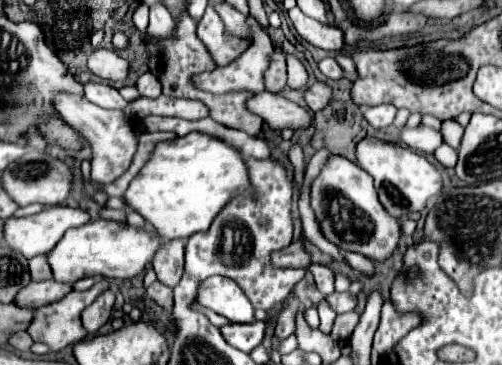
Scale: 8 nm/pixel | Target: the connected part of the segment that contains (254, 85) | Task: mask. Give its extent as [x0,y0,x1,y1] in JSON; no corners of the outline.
[194,16,274,94]

